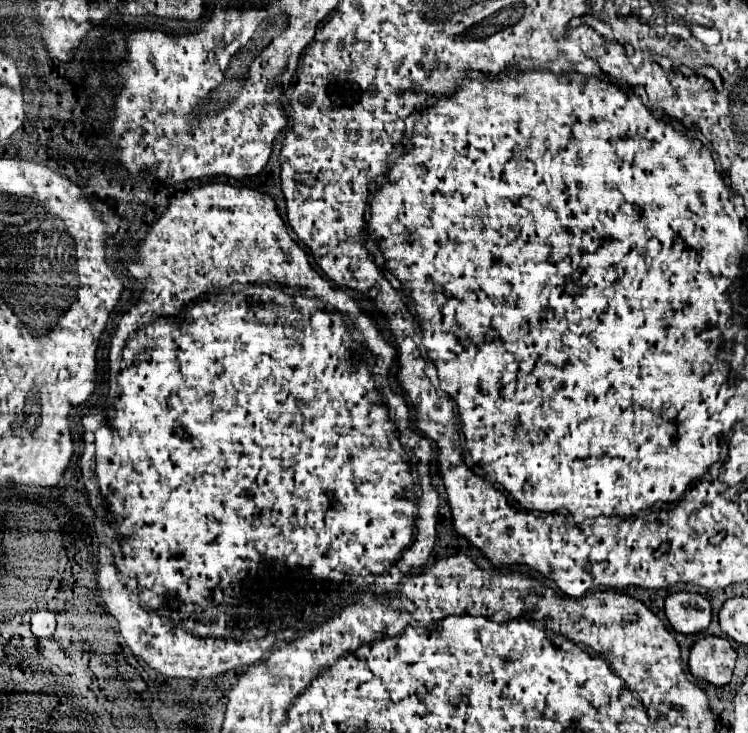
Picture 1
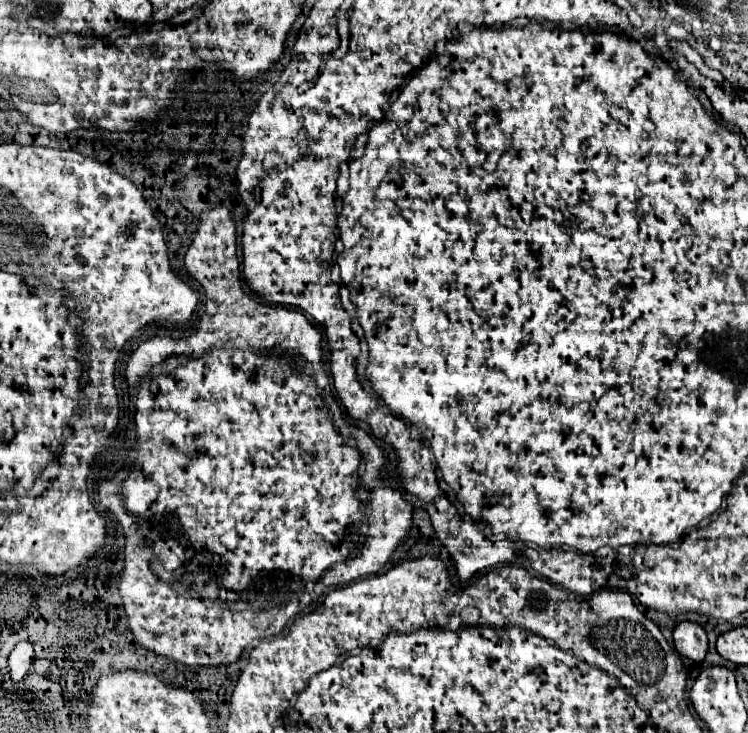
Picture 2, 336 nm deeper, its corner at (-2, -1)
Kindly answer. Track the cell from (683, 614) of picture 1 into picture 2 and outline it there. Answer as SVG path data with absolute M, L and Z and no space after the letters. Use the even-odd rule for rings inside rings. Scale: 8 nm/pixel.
M682 621L674 629L674 647L680 655L700 663L708 651L708 639L704 629L698 623Z

